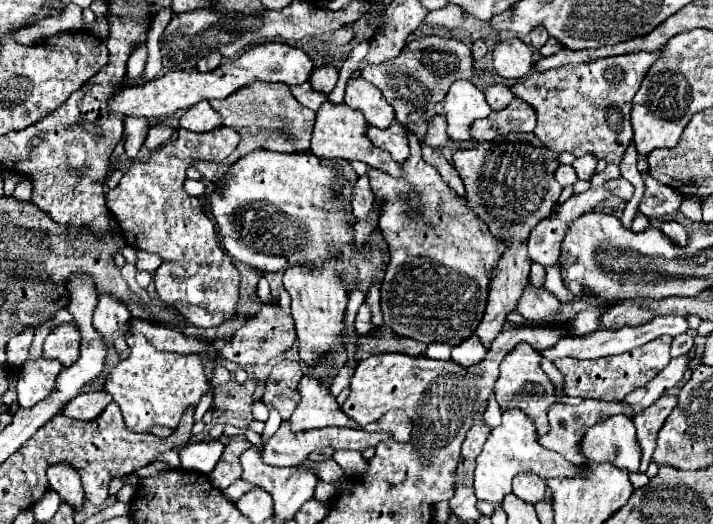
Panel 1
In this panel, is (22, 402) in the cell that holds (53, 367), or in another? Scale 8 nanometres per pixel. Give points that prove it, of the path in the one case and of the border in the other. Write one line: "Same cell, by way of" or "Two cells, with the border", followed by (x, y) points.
Same cell, by way of (38, 363)

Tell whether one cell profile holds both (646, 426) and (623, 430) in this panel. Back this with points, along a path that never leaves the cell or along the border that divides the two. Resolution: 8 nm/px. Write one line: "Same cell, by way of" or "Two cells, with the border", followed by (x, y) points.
Two cells, with the border (632, 417), (633, 424), (636, 428), (636, 437), (638, 438), (639, 444), (642, 446), (643, 449), (643, 455), (640, 461), (640, 468), (638, 472)

